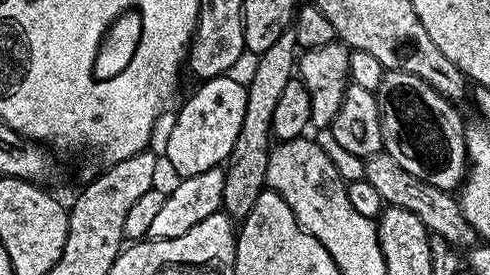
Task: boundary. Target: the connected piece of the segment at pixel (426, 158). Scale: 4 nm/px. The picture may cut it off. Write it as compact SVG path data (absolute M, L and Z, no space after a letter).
M389 70L382 76L382 84L374 92L376 103L380 109L380 123L384 137L383 153L394 156L410 176L418 176L418 180L426 180L426 184L434 184L434 188L442 188L449 192L459 191L468 176L468 145L466 144L466 121L459 114L457 107L446 96L439 94L426 80L418 76L410 76L406 72Z

